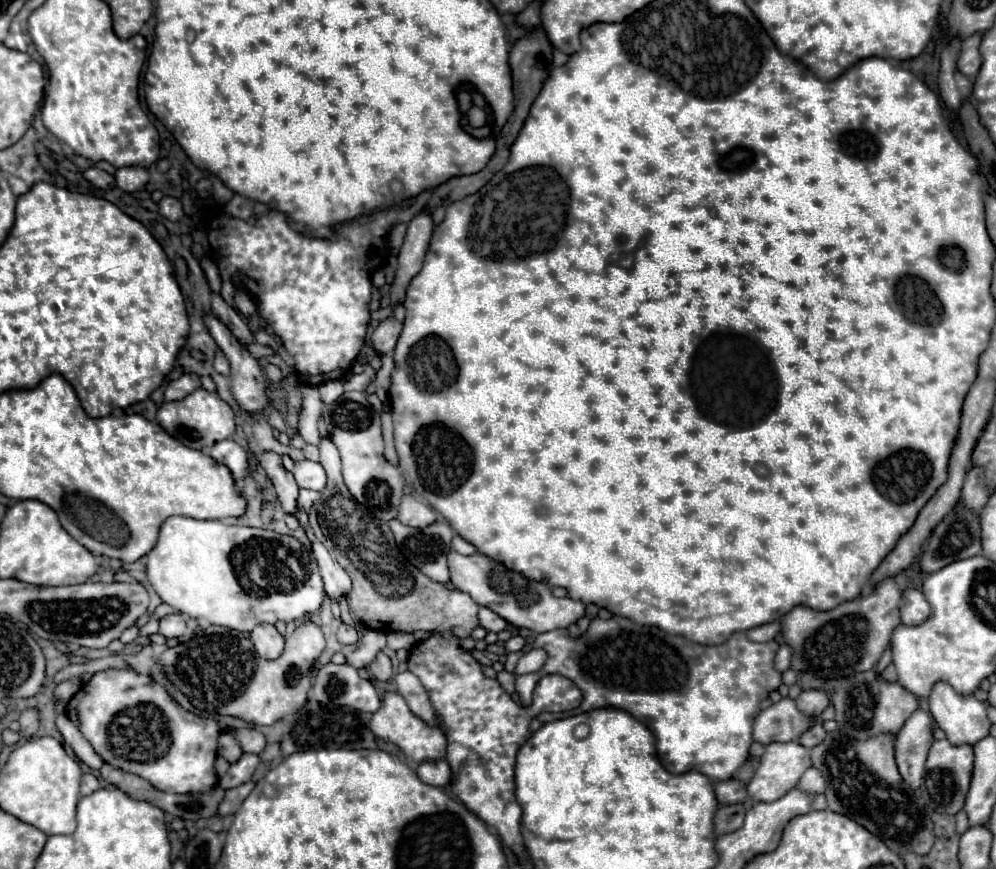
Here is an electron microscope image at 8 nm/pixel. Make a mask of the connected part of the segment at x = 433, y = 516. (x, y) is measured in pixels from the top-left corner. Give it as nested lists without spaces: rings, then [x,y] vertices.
[[[406,494],[406,496],[402,496],[398,520],[412,528],[426,528],[426,526],[434,524],[436,520],[440,520],[440,514],[436,514],[436,510],[432,510],[426,502],[420,502],[412,494]]]

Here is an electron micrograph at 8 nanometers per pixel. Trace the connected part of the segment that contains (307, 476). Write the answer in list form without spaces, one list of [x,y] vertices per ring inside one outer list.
[[[312,460],[296,462],[292,474],[294,474],[294,478],[296,478],[300,488],[308,488],[308,490],[318,490],[320,492],[326,486],[326,472],[318,462],[312,462]]]

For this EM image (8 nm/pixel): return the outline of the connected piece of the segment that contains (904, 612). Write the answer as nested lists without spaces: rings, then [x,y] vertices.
[[[906,588],[900,600],[900,616],[904,624],[920,624],[930,616],[930,604],[916,588]]]

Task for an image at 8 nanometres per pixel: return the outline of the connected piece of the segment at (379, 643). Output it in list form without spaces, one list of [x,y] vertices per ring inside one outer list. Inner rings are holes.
[[[368,628],[356,644],[342,646],[342,654],[346,656],[346,662],[358,670],[366,668],[384,646],[386,646],[386,634]]]

